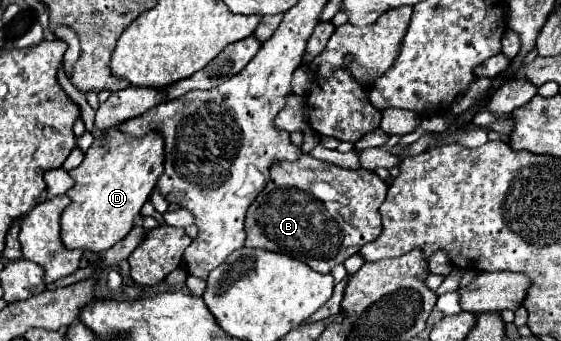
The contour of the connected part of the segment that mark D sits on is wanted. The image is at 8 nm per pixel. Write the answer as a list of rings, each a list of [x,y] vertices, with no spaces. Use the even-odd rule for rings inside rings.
[[[119,125],[105,129],[87,149],[83,163],[69,171],[75,185],[67,191],[71,205],[61,215],[63,245],[103,253],[121,241],[133,229],[135,217],[155,189],[161,171],[165,171],[165,139],[159,131],[133,139]]]

